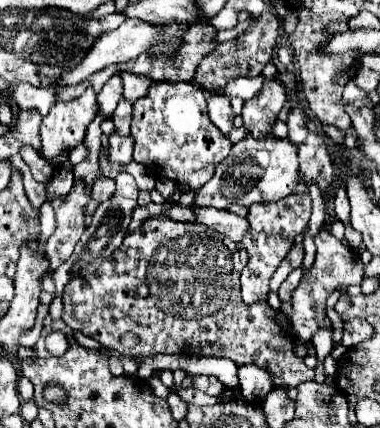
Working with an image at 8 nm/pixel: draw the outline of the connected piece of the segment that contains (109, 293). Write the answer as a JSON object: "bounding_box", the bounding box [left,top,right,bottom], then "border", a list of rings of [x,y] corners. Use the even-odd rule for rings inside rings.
{"bounding_box":[62,216,314,386],"border":[[[152,216],[148,218],[140,230],[136,230],[134,234],[126,236],[122,246],[106,260],[100,264],[100,268],[86,276],[86,278],[74,278],[70,280],[70,284],[66,284],[64,288],[64,296],[62,296],[62,302],[64,302],[64,314],[62,314],[62,320],[72,328],[72,330],[80,330],[84,332],[86,336],[98,340],[102,346],[106,348],[112,348],[112,350],[118,350],[120,354],[126,354],[126,356],[152,356],[152,354],[186,354],[186,356],[224,356],[224,358],[230,358],[234,360],[238,366],[242,364],[256,364],[260,368],[266,368],[272,372],[272,380],[276,386],[298,386],[306,380],[312,380],[314,378],[314,370],[308,368],[304,364],[302,358],[298,358],[294,352],[292,352],[292,346],[294,346],[294,332],[290,332],[290,320],[286,320],[286,316],[282,312],[276,312],[272,310],[268,304],[244,304],[244,300],[240,298],[240,272],[244,270],[244,266],[248,264],[248,252],[232,242],[232,240],[226,240],[226,236],[218,234],[218,232],[210,232],[210,228],[202,228],[202,224],[198,222],[178,222],[178,220],[170,220],[166,216]],[[126,332],[132,332],[138,336],[138,344],[134,348],[122,348],[120,346],[120,338],[126,334]]]}

